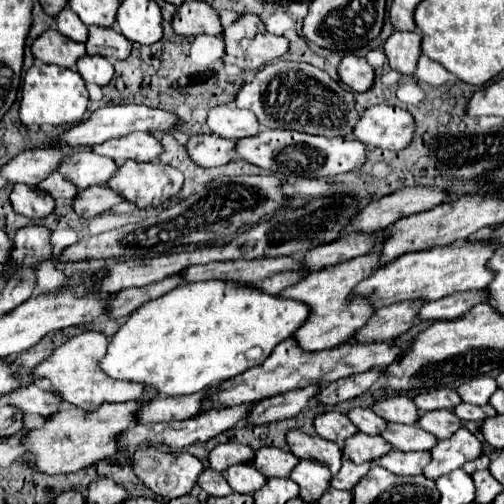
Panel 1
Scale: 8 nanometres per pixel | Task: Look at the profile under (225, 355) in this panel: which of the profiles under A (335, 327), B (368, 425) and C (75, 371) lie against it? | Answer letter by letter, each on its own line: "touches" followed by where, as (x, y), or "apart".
A: touches (297, 301)
B: apart
C: touches (112, 377)

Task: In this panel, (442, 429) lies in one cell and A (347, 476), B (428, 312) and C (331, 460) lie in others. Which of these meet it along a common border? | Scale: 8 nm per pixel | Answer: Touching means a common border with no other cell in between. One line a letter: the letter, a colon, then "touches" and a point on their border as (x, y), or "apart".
A: apart
B: apart
C: apart

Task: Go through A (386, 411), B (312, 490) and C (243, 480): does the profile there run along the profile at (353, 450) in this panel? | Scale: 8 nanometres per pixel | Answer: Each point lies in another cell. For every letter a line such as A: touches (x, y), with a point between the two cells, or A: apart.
A: apart
B: apart
C: apart

